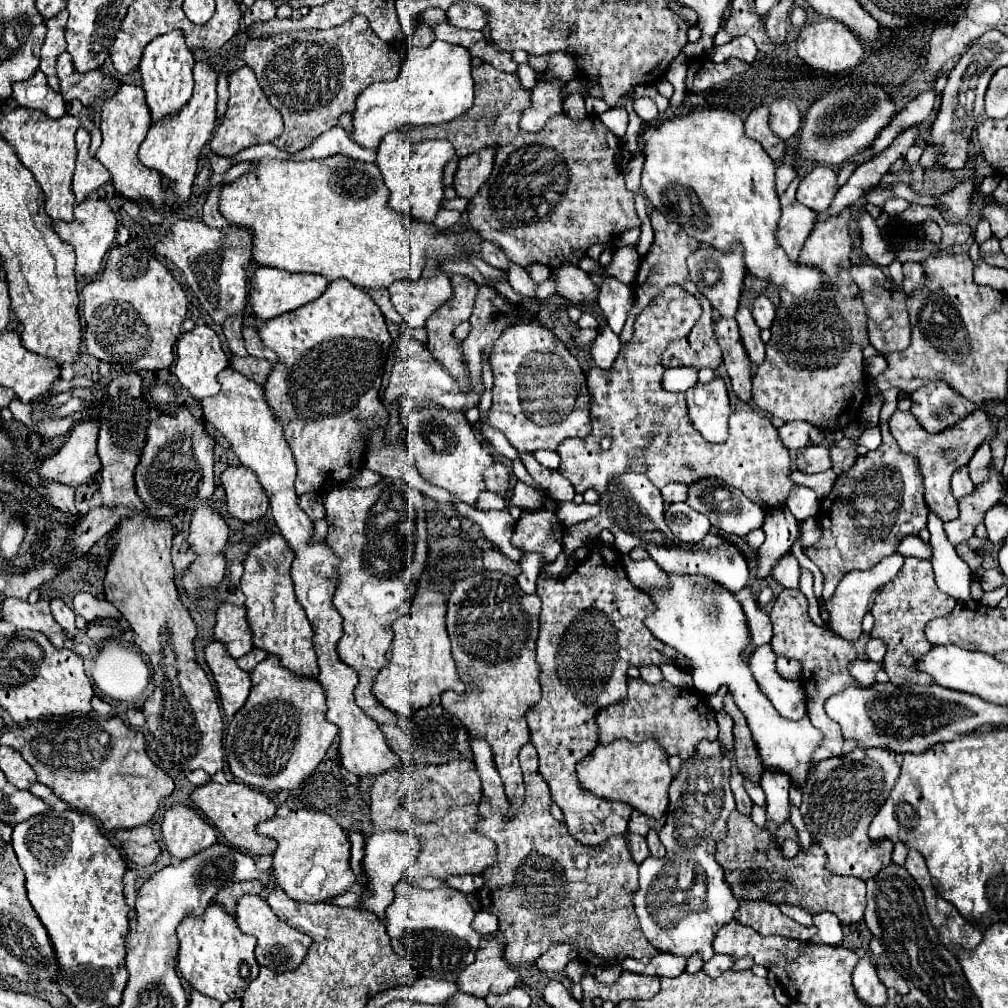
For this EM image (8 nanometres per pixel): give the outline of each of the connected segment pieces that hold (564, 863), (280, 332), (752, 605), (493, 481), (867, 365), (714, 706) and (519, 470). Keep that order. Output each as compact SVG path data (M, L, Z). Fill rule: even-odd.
M473 739L471 747L475 755L477 773L483 785L483 797L477 809L479 821L475 823L475 831L493 839L497 845L497 861L495 865L487 867L481 873L485 881L483 887L479 887L477 891L477 899L481 911L493 913L499 919L499 931L503 933L503 943L505 943L505 959L511 965L533 963L551 945L569 943L577 949L579 961L583 961L583 965L611 967L621 963L627 957L647 963L657 953L657 949L645 939L633 909L633 895L639 889L639 883L637 883L637 865L631 859L627 839L615 837L611 839L611 843L607 843L607 847L587 847L577 839L573 839L567 827L555 821L553 815L549 813L551 795L547 789L547 781L539 773L537 751L531 743L527 743L521 749L521 765L523 765L523 779L525 779L525 793L527 793L525 803L513 821L505 819L505 811L509 803L503 791L503 783L499 783L491 749L483 739Z
M337 279L329 283L327 291L319 299L299 307L299 311L265 321L259 327L259 337L265 347L277 353L277 361L273 363L263 389L297 463L297 495L309 491L323 495L327 489L351 481L361 469L367 435L379 427L387 429L389 421L389 413L379 401L383 365L391 345L381 309L363 289L355 287L347 279Z
M749 587L741 589L737 593L737 599L741 601L743 609L745 609L745 615L749 619L749 629L751 629L751 635L753 635L753 643L747 647L743 657L748 657L755 647L759 645L765 645L771 641L771 619L769 615L765 613L765 609L757 603L755 595L751 593Z
M493 463L491 467L487 467L483 473L483 479L485 479L487 490L507 497L506 492L509 489L509 483L511 483L511 473L503 463Z
M873 356L864 362L865 374L872 377L884 373L887 367L888 364L884 356Z
M722 686L714 695L708 697L707 698L708 708L714 712L718 712L720 709L722 709L724 707L723 699L727 692L728 692L727 687Z
M513 459L513 475L515 475L517 479L521 479L523 483L527 483L527 485L535 485L535 481L531 479L531 475L527 473L527 469L523 467L523 463L521 463L519 459Z

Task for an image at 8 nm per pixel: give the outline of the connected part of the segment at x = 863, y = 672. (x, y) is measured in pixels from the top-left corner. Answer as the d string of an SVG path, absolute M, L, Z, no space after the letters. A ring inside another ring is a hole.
M853 661L849 667L849 672L857 681L864 686L872 685L875 682L875 675L878 671L883 669L883 661Z

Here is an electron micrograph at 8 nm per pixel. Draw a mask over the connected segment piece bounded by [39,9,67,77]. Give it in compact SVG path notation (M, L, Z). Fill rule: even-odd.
M63 9L61 13L57 13L55 17L47 19L47 35L45 35L45 43L41 47L41 71L51 77L55 75L55 59L59 53L65 51L65 43L63 43L63 27L67 23L67 11Z

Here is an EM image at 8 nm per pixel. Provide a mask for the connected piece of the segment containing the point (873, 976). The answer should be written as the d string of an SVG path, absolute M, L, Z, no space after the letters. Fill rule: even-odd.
M861 957L855 971L853 971L853 987L857 997L867 1005L867 1007L883 1007L887 1003L887 989L879 981L873 963L869 957Z

